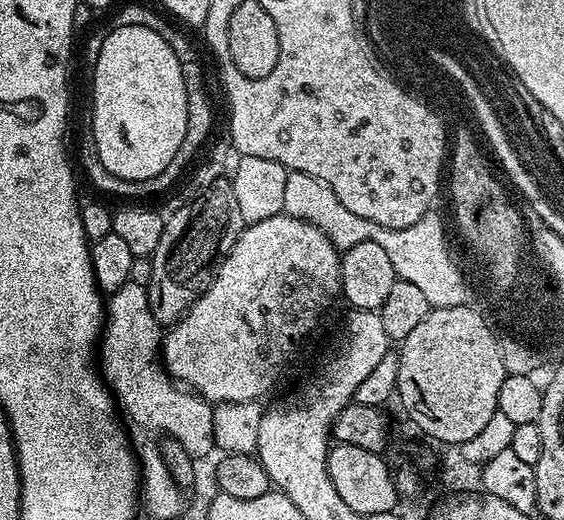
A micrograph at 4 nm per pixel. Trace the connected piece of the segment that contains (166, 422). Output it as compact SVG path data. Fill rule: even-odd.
M129 280L120 290L109 293L104 308L104 327L96 352L97 359L102 359L100 375L112 389L117 407L131 429L163 432L163 437L173 437L192 457L206 456L216 448L213 440L215 405L172 379L162 362L163 339L163 329L148 306L146 286Z

